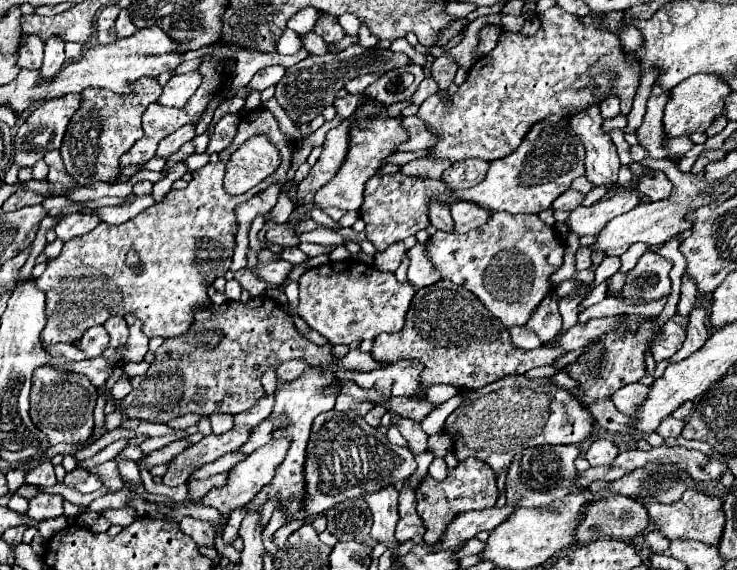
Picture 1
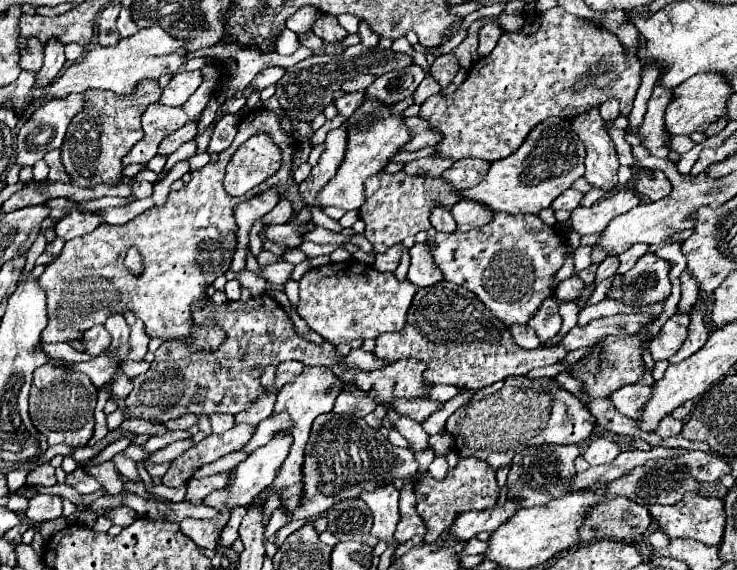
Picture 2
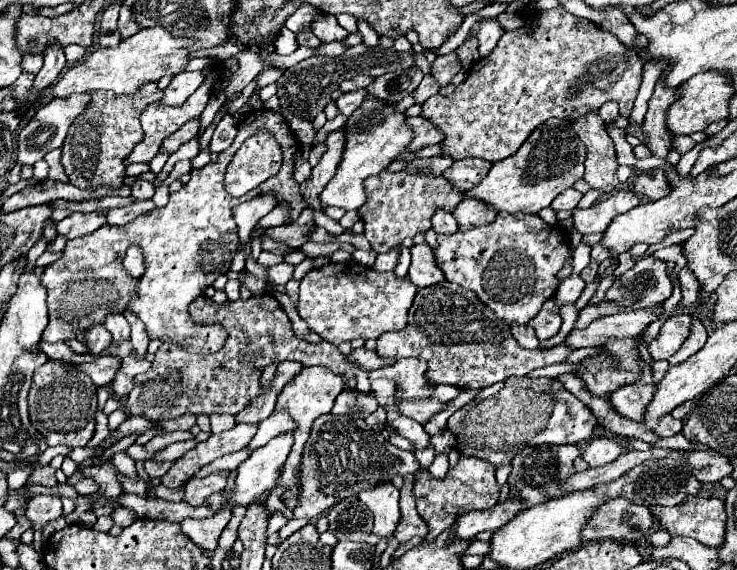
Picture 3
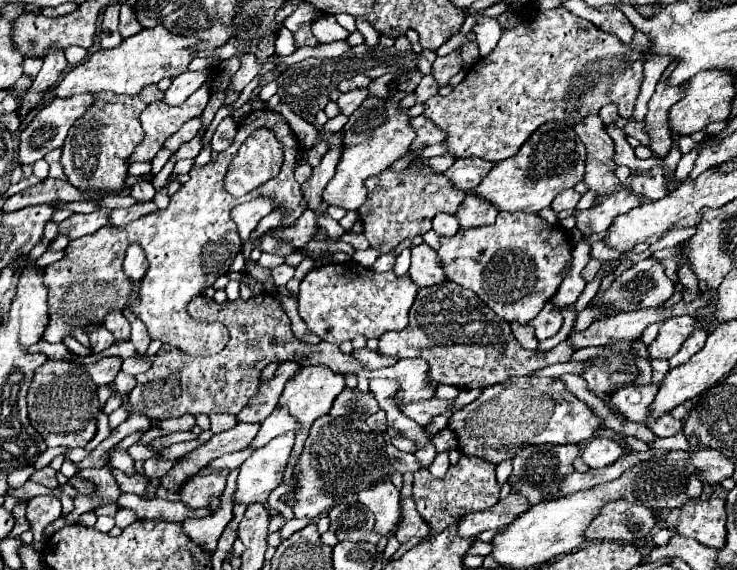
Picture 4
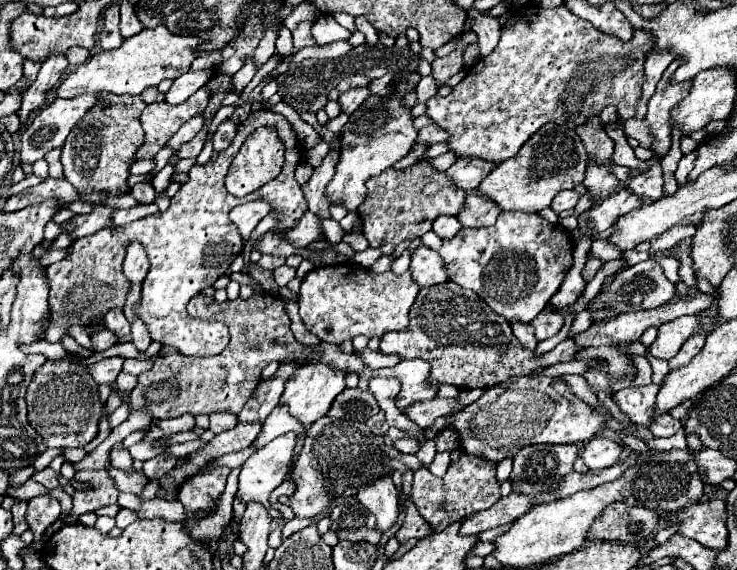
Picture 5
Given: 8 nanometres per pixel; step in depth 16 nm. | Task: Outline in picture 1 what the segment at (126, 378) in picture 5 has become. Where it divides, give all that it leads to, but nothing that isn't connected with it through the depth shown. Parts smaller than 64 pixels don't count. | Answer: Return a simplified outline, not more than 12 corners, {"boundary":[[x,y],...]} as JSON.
{"boundary":[[128,380],[116,382],[110,390],[112,400],[122,400],[132,390]]}

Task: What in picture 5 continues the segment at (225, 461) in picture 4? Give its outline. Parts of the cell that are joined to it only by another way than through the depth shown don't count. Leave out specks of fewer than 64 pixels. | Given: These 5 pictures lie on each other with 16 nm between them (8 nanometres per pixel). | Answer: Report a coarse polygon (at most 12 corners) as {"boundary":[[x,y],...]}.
{"boundary":[[256,448],[226,454],[210,464],[212,468],[238,468]]}

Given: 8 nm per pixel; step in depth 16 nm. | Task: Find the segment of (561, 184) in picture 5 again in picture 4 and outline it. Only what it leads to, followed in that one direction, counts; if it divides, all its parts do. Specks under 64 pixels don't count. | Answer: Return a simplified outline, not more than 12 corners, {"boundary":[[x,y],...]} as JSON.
{"boundary":[[548,120],[468,194],[538,214],[584,176],[586,148]]}

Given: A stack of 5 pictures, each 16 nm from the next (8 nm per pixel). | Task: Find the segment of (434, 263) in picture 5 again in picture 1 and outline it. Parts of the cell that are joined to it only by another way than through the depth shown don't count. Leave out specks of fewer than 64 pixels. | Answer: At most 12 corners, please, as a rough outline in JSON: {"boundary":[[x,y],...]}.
{"boundary":[[424,244],[408,250],[412,286],[432,286],[440,274],[424,256]]}

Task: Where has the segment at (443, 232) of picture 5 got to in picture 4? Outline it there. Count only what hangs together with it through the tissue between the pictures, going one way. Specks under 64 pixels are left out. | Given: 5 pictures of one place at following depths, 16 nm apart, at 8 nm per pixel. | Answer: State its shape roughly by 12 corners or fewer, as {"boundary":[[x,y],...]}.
{"boundary":[[438,212],[432,230],[440,236],[452,236],[460,230],[454,216]]}

